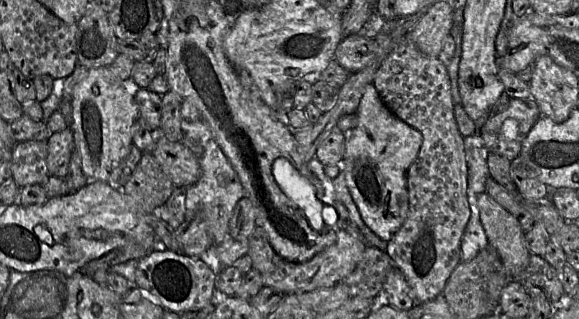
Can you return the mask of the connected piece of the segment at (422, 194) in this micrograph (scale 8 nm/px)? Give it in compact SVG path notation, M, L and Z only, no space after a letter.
M410 32L401 38L377 70L373 83L384 104L402 121L423 136L420 151L407 172L409 211L407 218L386 246L386 253L407 279L416 303L425 303L441 296L452 271L461 262L460 247L470 218L468 204L469 168L465 142L454 113L447 67L438 57L421 53L410 40Z

